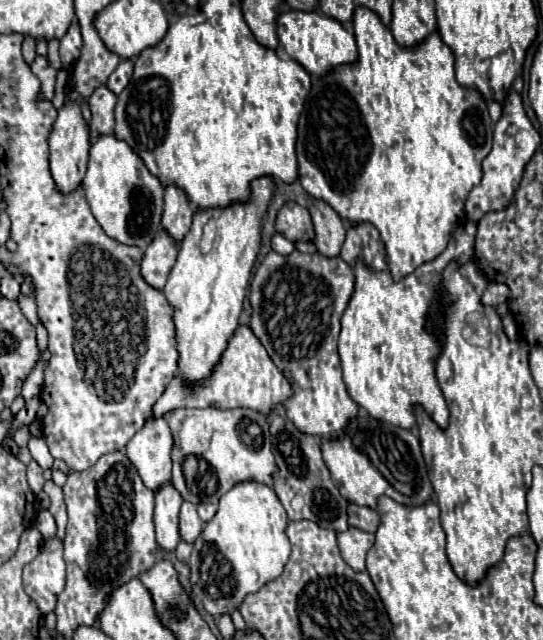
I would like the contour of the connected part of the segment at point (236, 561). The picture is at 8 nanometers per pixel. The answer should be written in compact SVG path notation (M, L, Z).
M254 480L240 482L220 498L214 518L206 522L190 556L192 584L202 606L212 616L232 614L234 608L240 608L244 596L282 572L290 556L286 524L288 516L276 492L266 484L256 484Z

